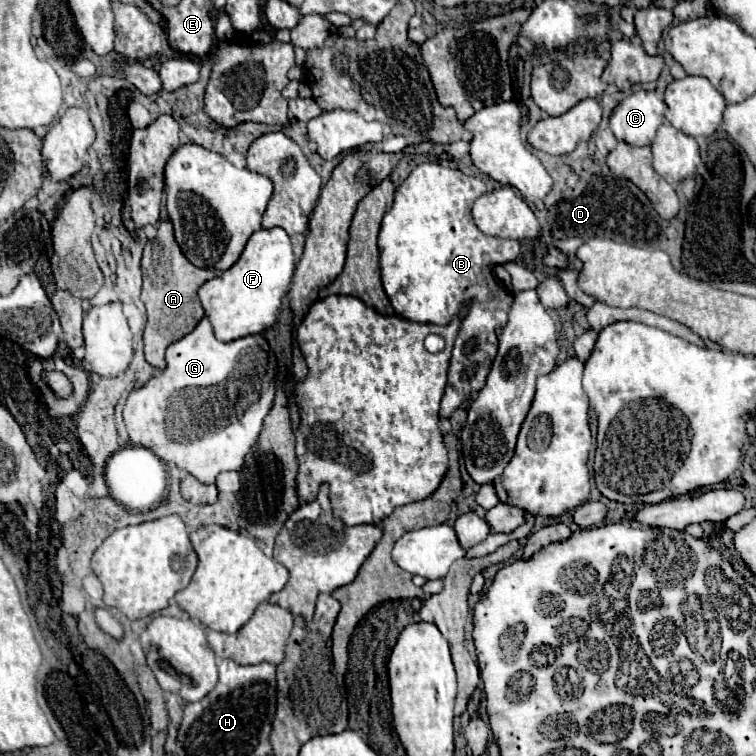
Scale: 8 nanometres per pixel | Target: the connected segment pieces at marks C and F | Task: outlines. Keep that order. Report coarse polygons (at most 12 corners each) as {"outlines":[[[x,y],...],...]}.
{"outlines":[[[638,90],[614,108],[610,130],[648,146],[664,124],[666,104]],[[282,228],[200,286],[222,342],[274,326],[294,254]]]}

